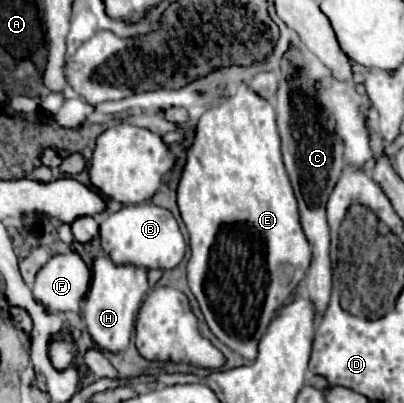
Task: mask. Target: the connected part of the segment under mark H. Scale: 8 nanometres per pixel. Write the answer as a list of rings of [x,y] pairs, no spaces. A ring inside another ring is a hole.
[[[99,255],[93,263],[93,279],[87,293],[85,309],[83,309],[83,321],[85,327],[93,339],[93,343],[111,353],[121,353],[127,349],[133,333],[133,319],[135,311],[139,309],[141,301],[145,299],[145,293],[149,291],[147,271],[133,265],[115,265],[109,257]]]

